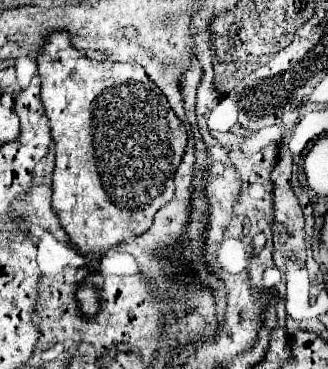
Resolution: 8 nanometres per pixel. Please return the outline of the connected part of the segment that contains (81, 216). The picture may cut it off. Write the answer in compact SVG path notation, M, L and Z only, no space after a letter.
M53 32L53 36L49 36L45 48L39 52L37 66L41 76L41 100L49 116L57 156L53 208L71 236L71 244L91 262L91 252L107 252L147 232L155 212L173 198L173 174L187 146L185 126L171 110L165 94L147 78L139 64L89 60L69 44L67 32Z

